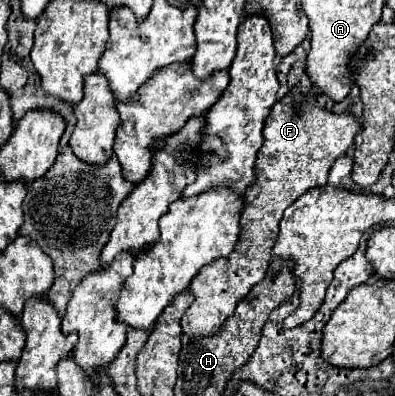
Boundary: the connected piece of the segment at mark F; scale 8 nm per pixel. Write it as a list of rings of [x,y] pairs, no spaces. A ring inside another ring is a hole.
[[[298,84],[272,106],[264,124],[264,144],[258,150],[258,160],[254,164],[256,182],[244,194],[240,240],[228,256],[206,264],[194,276],[190,290],[196,300],[182,318],[186,336],[210,336],[222,328],[220,324],[234,314],[236,304],[266,276],[282,212],[310,188],[324,186],[334,160],[346,154],[354,144],[354,136],[360,128],[358,120],[348,112],[336,114],[320,106],[316,100],[318,92],[320,90],[314,84],[310,88]]]

